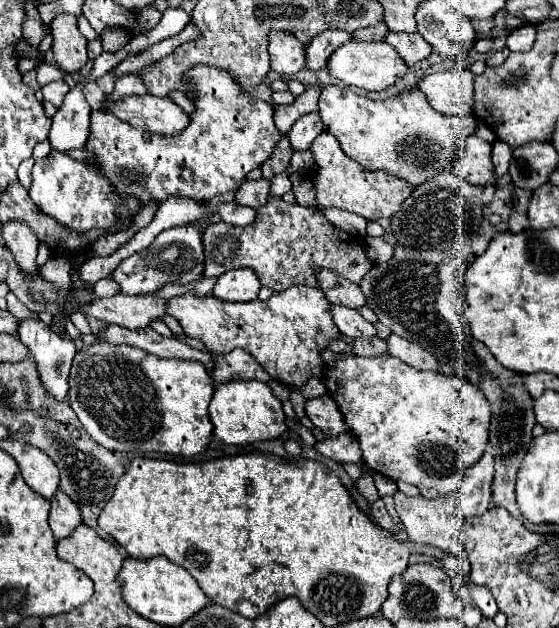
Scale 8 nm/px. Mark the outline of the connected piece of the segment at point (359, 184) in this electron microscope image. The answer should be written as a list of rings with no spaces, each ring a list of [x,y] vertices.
[[[324,131],[310,145],[310,151],[316,161],[316,167],[312,169],[312,185],[316,191],[318,207],[322,207],[322,209],[328,209],[328,207],[344,209],[344,211],[364,217],[366,221],[392,219],[400,211],[402,203],[414,191],[414,187],[408,181],[402,181],[398,175],[392,175],[386,171],[366,171],[360,163],[352,161],[340,149],[338,139],[328,131]]]

